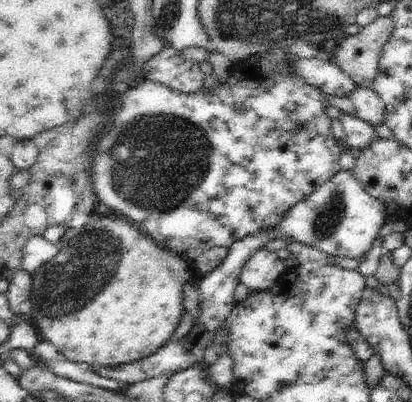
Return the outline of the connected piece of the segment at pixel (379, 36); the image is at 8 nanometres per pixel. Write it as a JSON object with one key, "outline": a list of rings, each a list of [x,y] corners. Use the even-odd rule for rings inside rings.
{"outline":[[[379,16],[359,33],[345,38],[335,50],[335,63],[361,88],[372,89],[383,46],[395,29],[393,19]]]}

